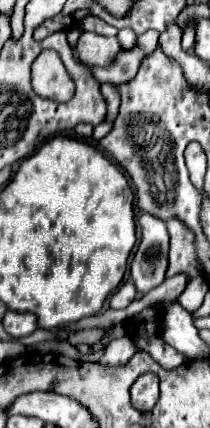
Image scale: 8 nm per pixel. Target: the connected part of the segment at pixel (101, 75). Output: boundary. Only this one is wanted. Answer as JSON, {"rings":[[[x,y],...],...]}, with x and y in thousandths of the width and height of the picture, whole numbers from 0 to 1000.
{"rings":[[[629,117],[571,126],[552,136],[552,150],[543,154],[514,154],[514,159],[467,159],[467,154],[429,154],[429,168],[438,178],[467,187],[467,192],[514,192],[514,196],[581,196],[600,187],[619,187],[657,154],[667,154],[667,140],[686,131],[667,126],[638,126]]]}

